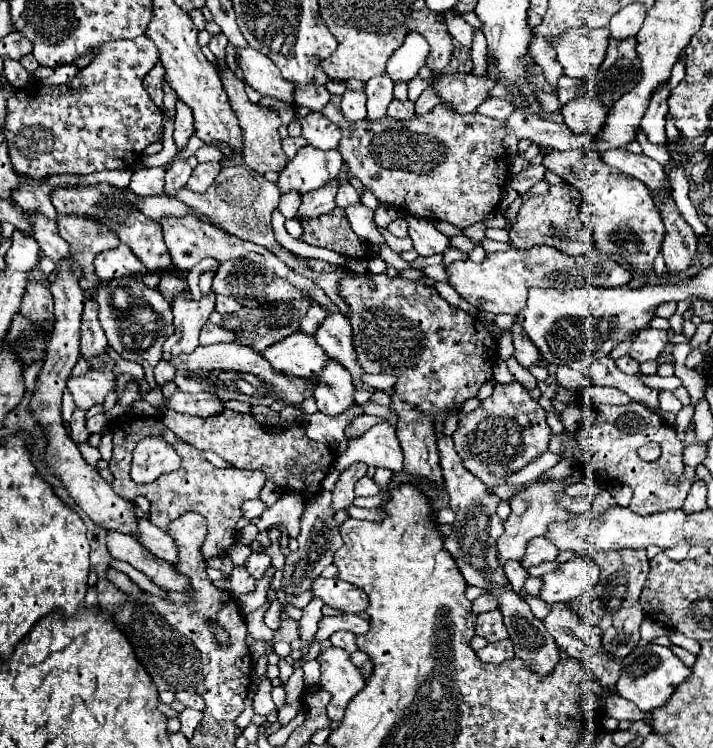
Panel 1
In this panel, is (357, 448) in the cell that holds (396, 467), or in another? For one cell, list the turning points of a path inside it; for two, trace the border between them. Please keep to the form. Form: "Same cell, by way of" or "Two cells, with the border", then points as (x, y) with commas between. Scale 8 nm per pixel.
Same cell, by way of (377, 456)

